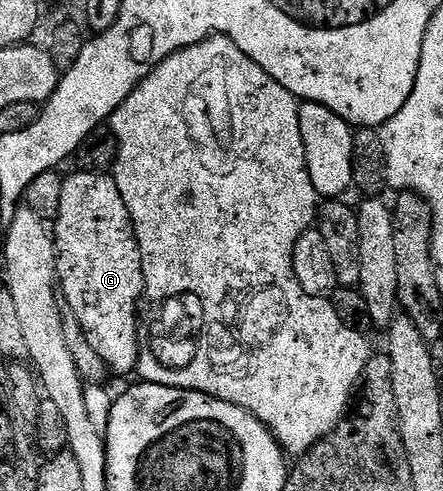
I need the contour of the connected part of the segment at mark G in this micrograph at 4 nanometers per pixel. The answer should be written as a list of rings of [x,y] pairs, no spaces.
[[[75,170],[75,175],[66,175],[62,181],[62,192],[60,193],[60,213],[52,223],[52,234],[54,236],[54,250],[58,252],[58,285],[61,298],[72,305],[72,313],[80,317],[80,325],[84,329],[84,337],[88,337],[88,345],[96,349],[100,361],[104,361],[107,372],[118,375],[126,375],[135,370],[138,365],[138,352],[140,350],[140,311],[138,315],[138,302],[143,302],[146,282],[142,272],[142,258],[140,257],[140,245],[136,241],[134,223],[130,220],[128,205],[124,205],[124,197],[120,197],[120,189],[115,185],[113,178],[106,173],[95,173],[93,171]]]

